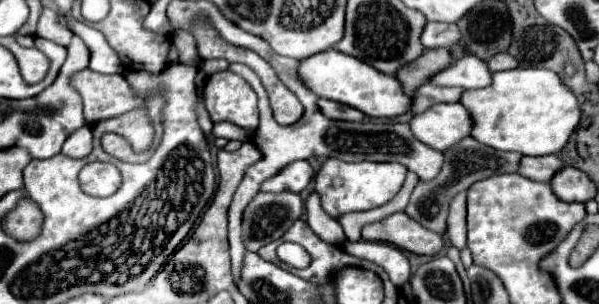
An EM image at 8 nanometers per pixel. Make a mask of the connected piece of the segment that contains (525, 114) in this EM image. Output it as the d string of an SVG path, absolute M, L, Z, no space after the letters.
M517 67L493 75L493 85L465 91L461 103L473 113L473 139L521 155L559 153L581 119L581 107L573 91L553 71L535 67Z

